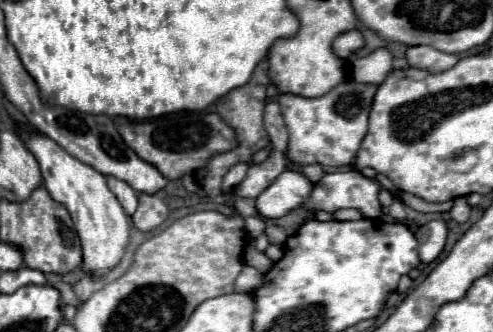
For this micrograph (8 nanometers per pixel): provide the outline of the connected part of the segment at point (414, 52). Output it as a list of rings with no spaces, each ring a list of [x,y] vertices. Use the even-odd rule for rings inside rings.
[[[413,46],[407,48],[407,62],[411,68],[423,68],[427,72],[443,72],[453,68],[463,54],[445,54],[431,46]]]

